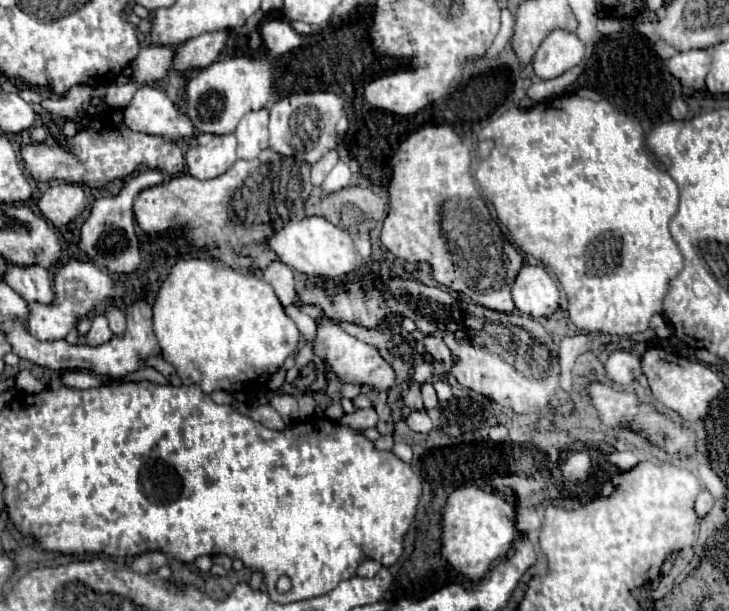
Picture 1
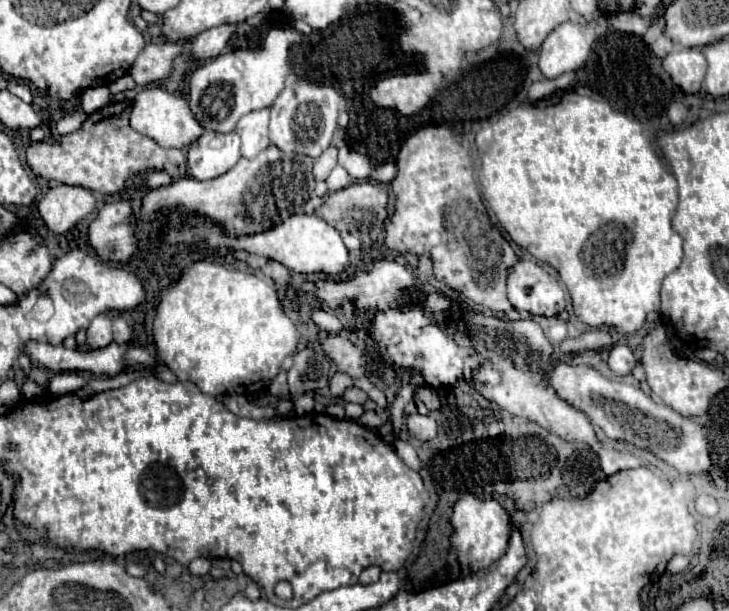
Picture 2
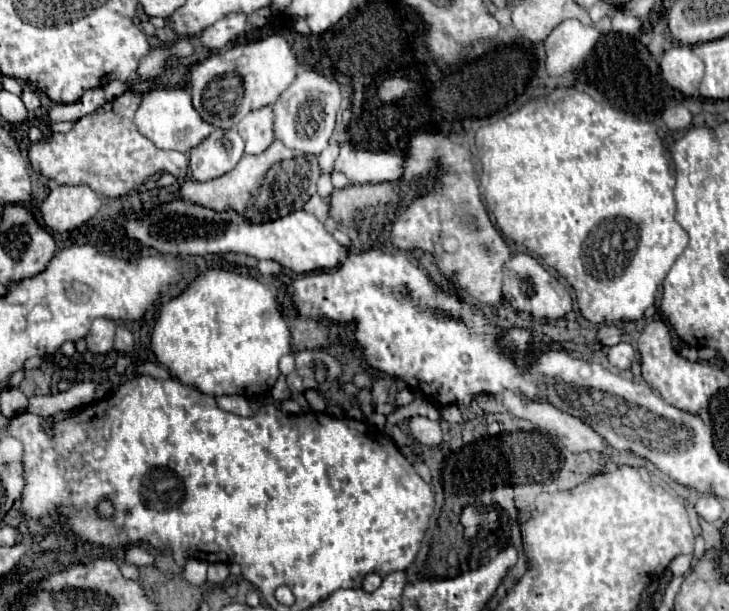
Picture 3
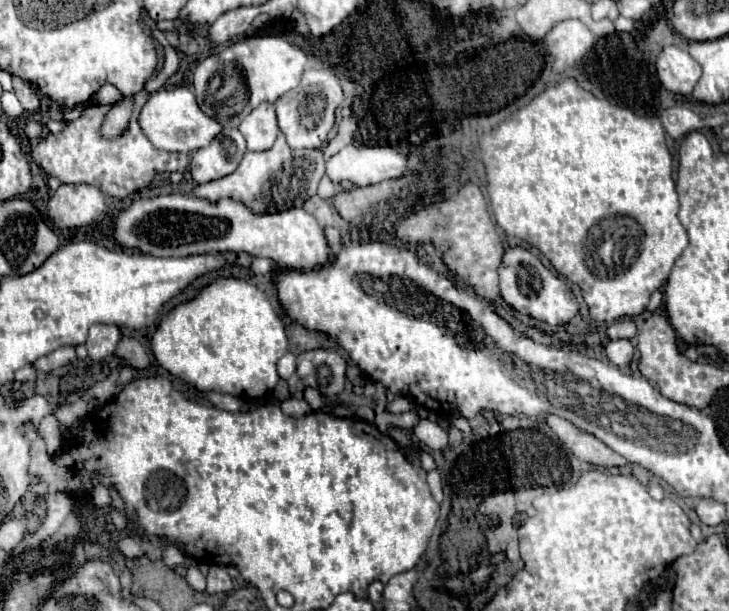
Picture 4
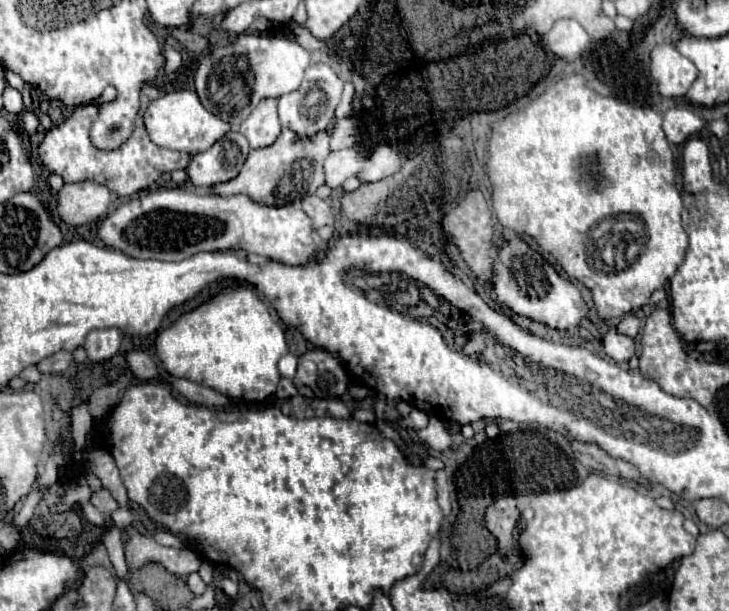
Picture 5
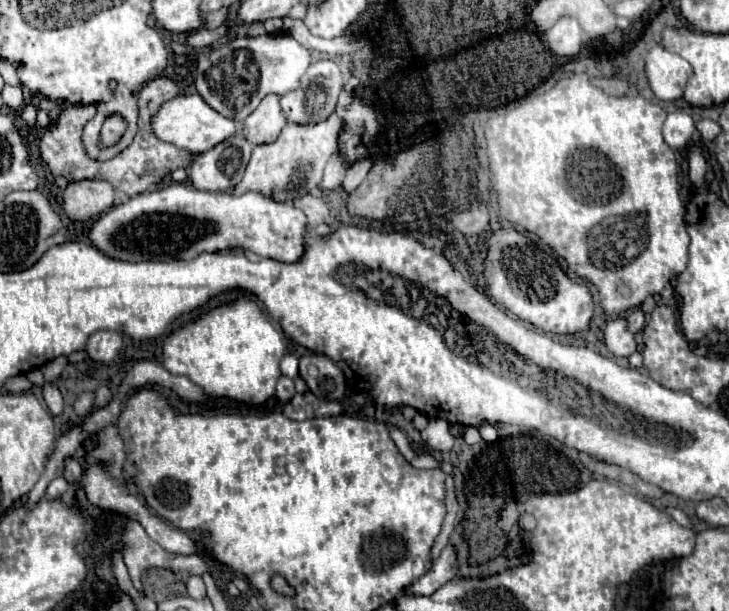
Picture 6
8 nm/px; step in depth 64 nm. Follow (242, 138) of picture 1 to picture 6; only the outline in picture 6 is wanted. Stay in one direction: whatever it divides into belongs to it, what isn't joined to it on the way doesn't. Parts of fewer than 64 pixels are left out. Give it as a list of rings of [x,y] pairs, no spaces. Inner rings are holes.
[[[270,94],[266,96],[260,106],[244,120],[244,136],[252,146],[268,144],[278,138],[282,128],[286,126],[286,116],[280,108],[280,96]]]

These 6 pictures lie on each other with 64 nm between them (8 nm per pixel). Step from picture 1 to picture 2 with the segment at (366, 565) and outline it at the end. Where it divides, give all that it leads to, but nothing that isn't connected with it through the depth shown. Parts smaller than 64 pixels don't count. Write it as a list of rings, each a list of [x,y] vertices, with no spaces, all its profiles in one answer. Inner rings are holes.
[[[370,566],[370,568],[366,568],[366,570],[360,574],[360,584],[370,586],[370,584],[378,582],[378,578],[380,578],[380,568],[378,568],[378,566]]]

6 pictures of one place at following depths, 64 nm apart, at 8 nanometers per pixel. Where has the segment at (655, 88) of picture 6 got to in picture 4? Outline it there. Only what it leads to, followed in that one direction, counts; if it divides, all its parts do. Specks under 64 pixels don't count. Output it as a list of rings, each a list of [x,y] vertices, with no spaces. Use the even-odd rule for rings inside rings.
[[[664,46],[656,60],[656,76],[660,84],[672,92],[688,96],[696,86],[702,70],[686,50],[678,46]]]

